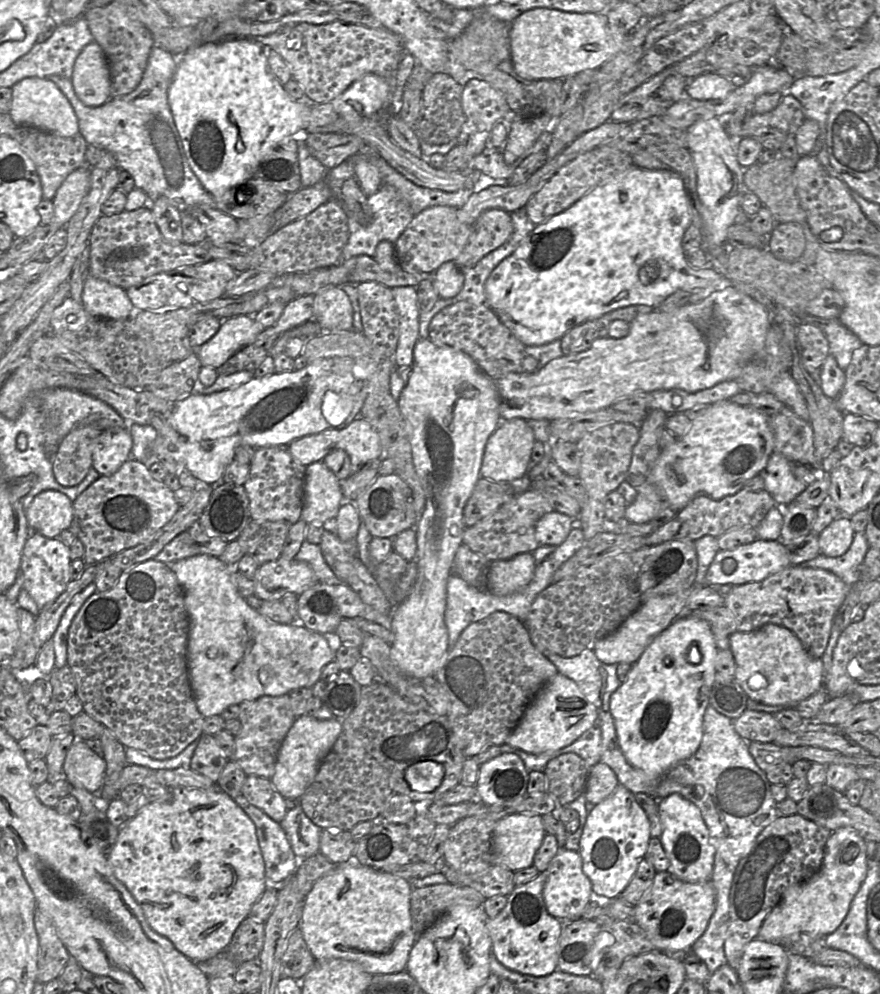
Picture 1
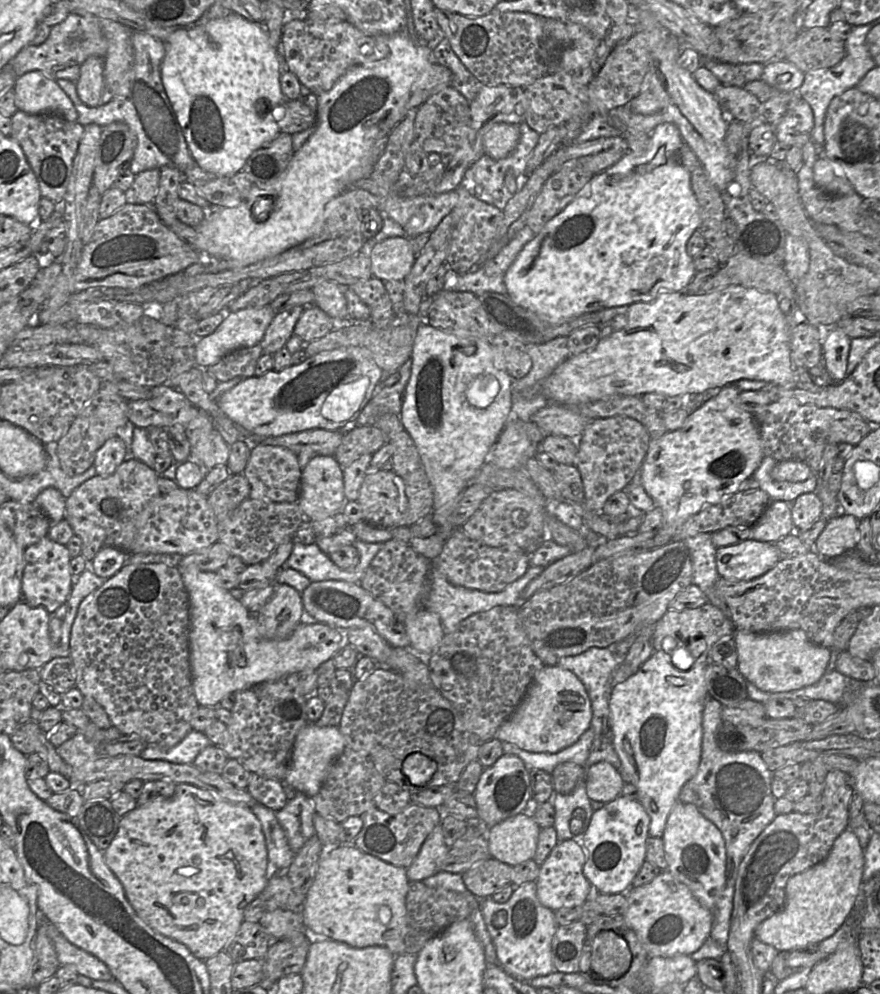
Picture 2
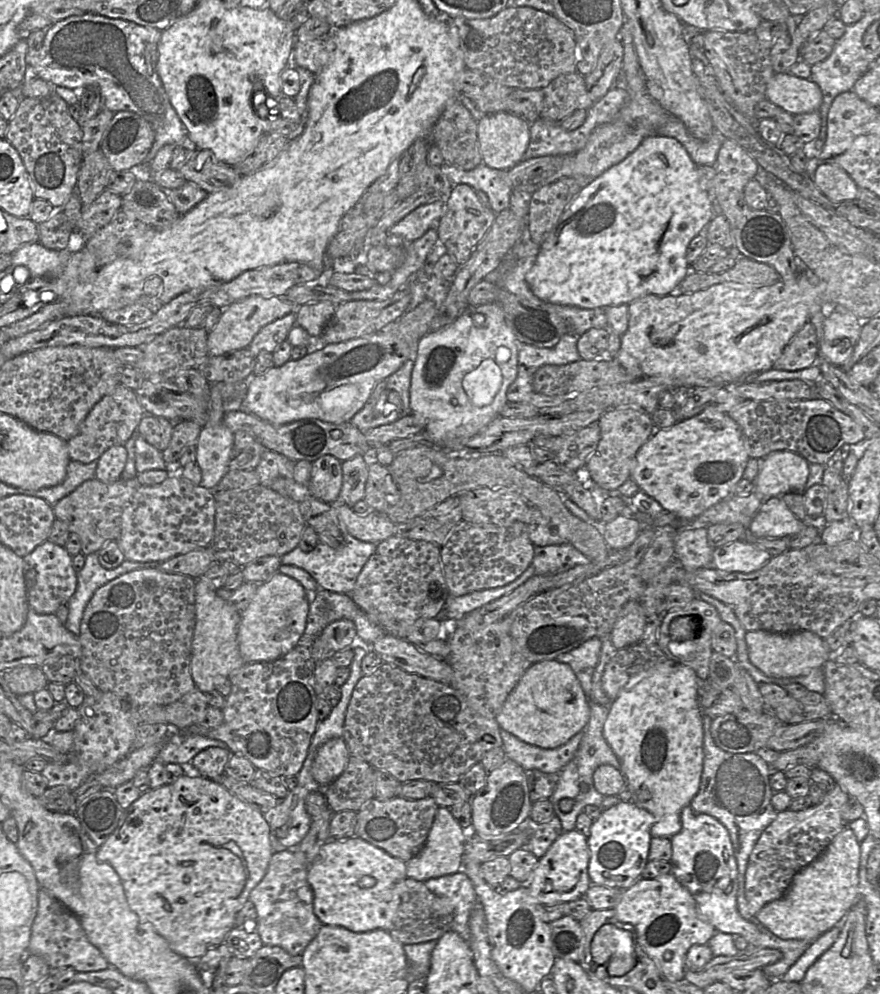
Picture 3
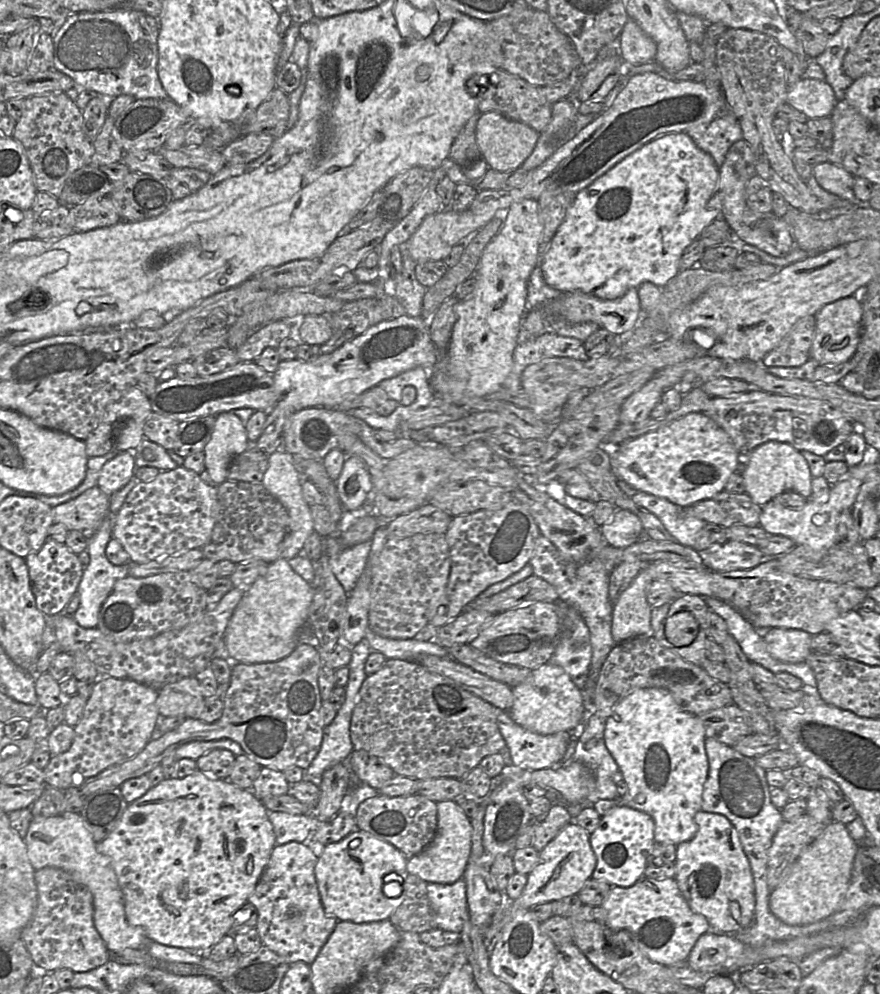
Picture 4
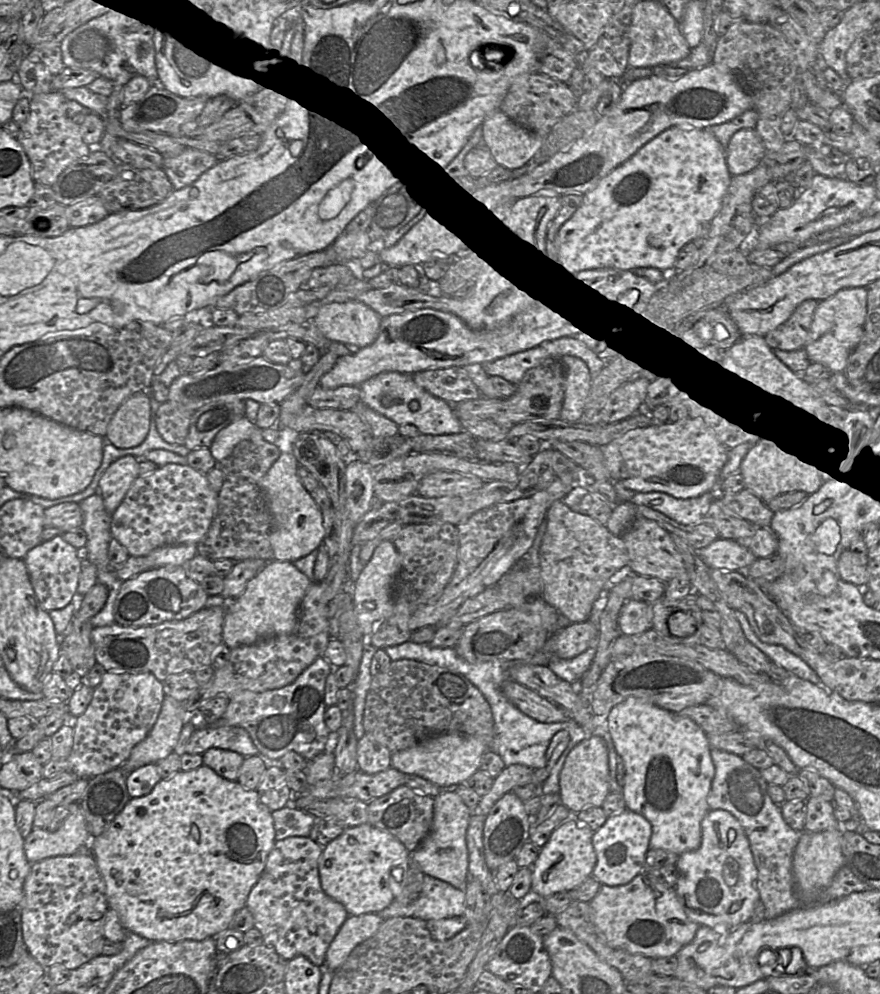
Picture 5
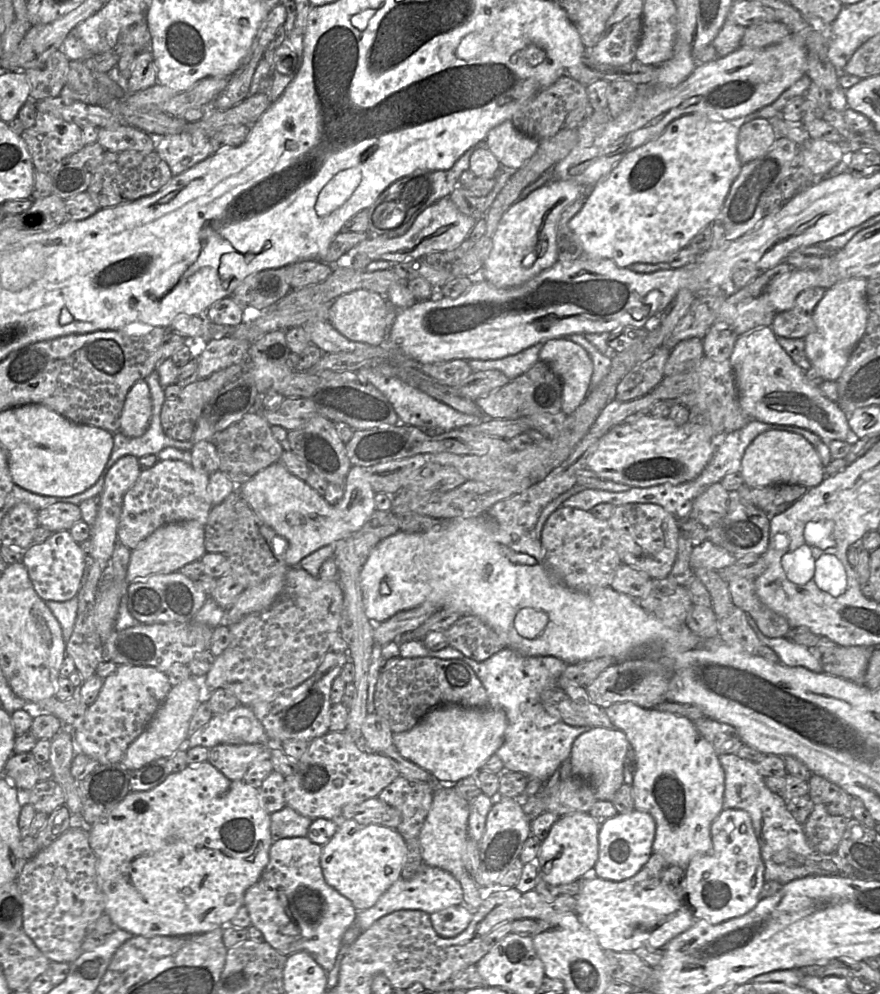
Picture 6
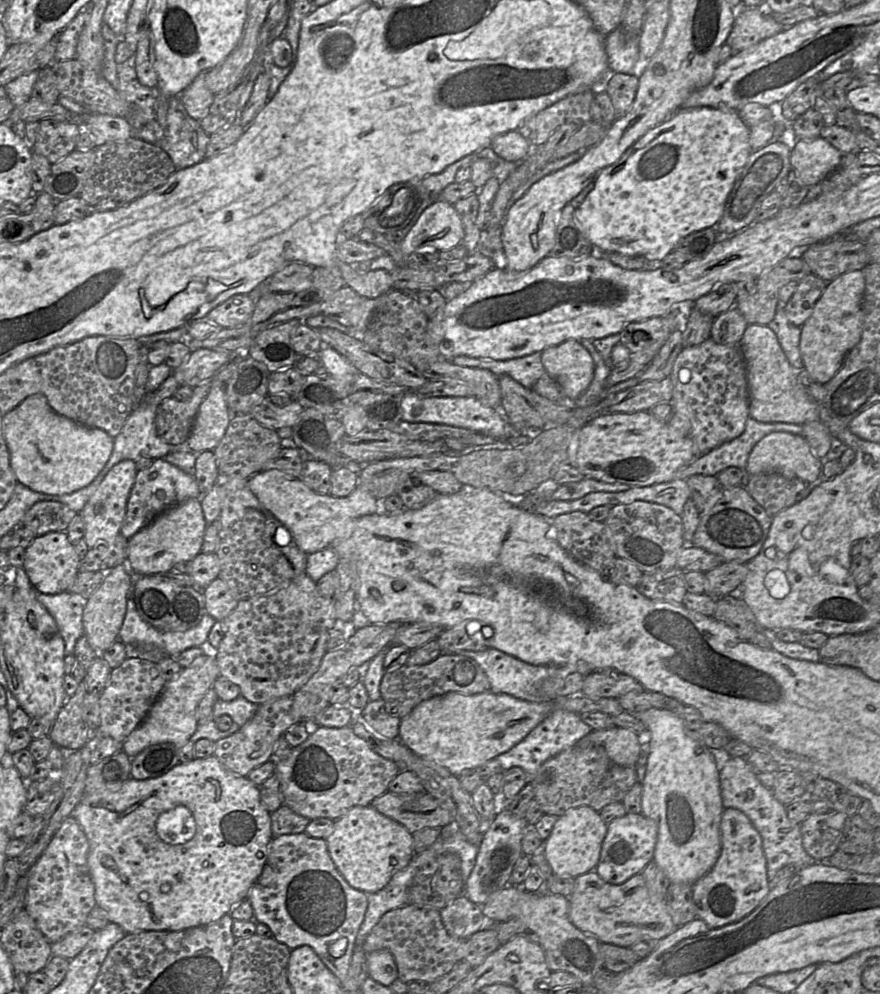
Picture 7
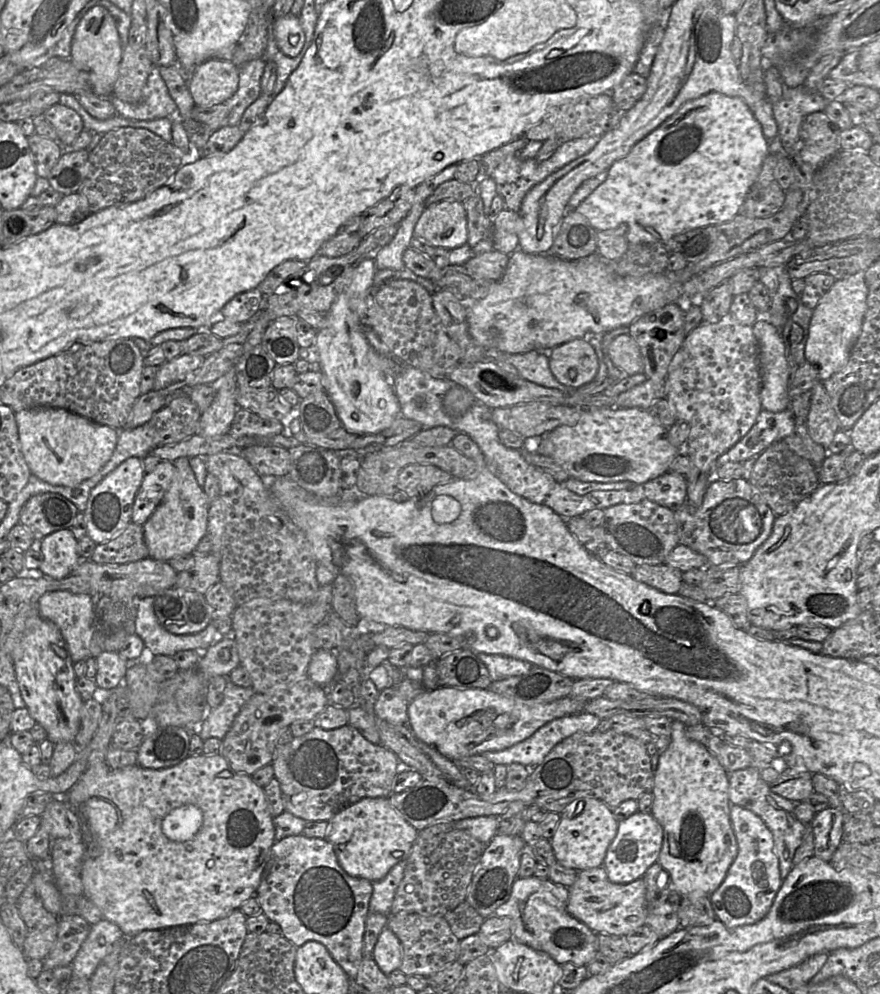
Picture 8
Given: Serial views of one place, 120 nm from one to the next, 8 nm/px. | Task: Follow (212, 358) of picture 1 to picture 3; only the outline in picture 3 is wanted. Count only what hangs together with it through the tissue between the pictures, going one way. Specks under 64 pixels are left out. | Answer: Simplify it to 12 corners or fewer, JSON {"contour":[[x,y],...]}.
{"contour":[[250,296],[223,310],[209,356],[246,349],[263,327],[297,307]]}

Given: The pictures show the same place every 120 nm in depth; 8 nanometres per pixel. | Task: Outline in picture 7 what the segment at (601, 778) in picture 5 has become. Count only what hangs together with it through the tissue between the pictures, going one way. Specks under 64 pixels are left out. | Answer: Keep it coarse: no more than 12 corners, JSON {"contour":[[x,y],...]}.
{"contour":[[612,727],[592,730],[594,745],[614,763],[635,766],[641,751],[638,733]]}

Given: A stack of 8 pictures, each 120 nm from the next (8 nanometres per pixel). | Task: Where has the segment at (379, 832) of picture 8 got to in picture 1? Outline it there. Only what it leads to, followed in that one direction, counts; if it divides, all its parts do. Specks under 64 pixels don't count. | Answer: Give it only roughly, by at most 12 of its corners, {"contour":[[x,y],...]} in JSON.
{"contour":[[352,857],[305,898],[317,961],[405,971],[411,884]]}

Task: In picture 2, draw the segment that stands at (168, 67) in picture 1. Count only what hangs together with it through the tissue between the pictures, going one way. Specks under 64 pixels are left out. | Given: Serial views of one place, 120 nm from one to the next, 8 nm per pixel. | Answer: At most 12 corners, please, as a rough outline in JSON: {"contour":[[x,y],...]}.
{"contour":[[133,31],[133,65],[78,122],[127,124],[134,175],[197,163],[162,84],[165,43]]}

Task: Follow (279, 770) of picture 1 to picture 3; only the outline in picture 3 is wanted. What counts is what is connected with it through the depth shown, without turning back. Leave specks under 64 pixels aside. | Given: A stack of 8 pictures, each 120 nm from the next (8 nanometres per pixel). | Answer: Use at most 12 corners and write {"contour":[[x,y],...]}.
{"contour":[[343,737],[318,747],[311,771],[320,789],[343,773],[350,756]]}

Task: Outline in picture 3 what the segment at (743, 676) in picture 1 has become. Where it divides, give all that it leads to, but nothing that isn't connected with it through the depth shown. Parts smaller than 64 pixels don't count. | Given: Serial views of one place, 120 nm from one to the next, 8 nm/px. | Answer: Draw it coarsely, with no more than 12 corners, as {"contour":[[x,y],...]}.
{"contour":[[807,630],[749,631],[751,664],[768,677],[794,678],[833,657]]}

